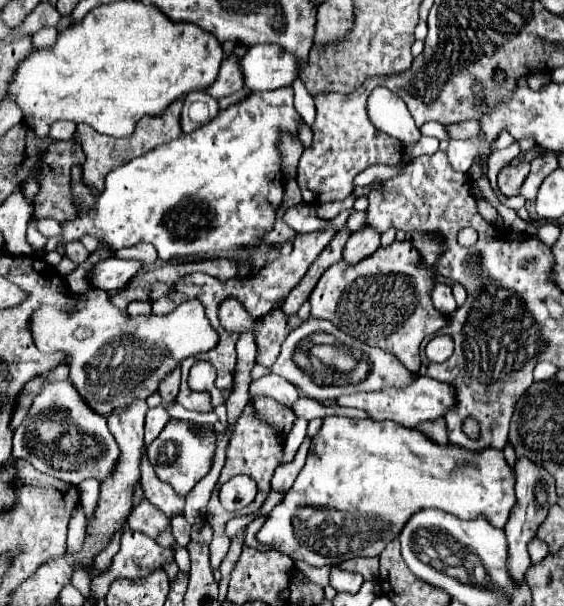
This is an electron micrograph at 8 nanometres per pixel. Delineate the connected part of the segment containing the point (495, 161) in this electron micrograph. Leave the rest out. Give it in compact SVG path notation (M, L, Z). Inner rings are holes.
M513 142L510 146L497 150L494 149L488 159L488 173L487 177L491 186L495 191L499 191L497 185L497 174L499 171L510 164L510 162L517 158L521 149L516 142Z

